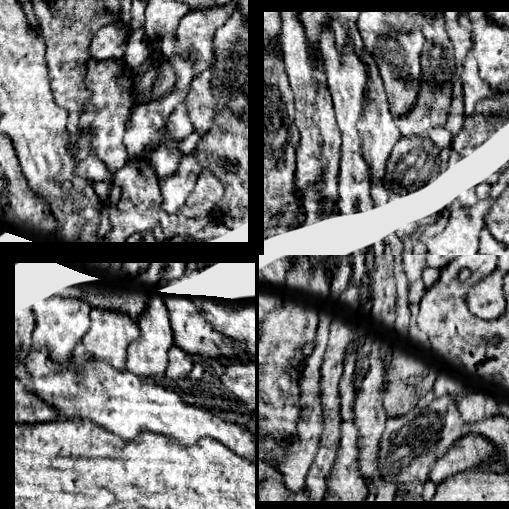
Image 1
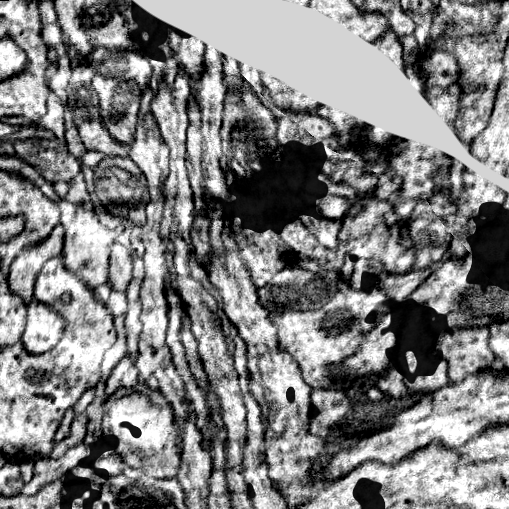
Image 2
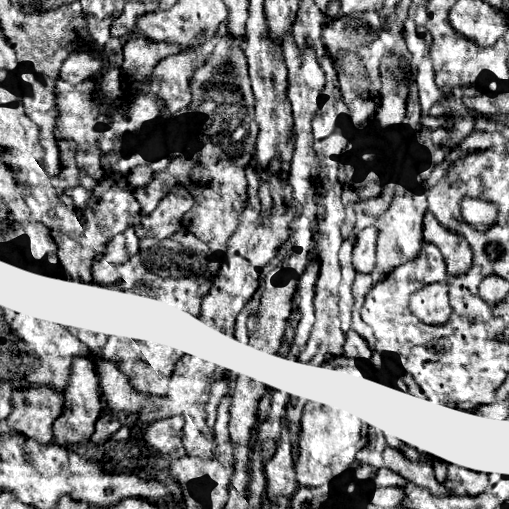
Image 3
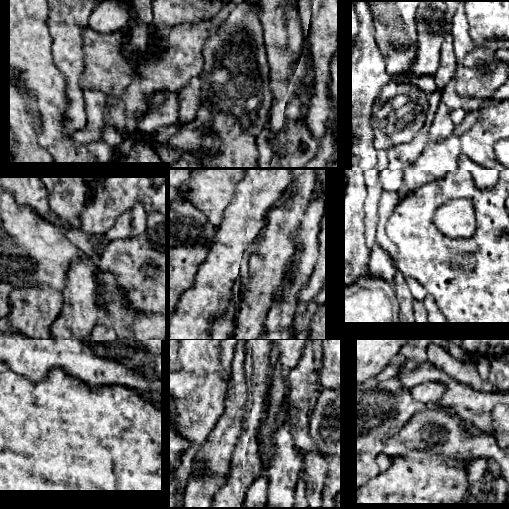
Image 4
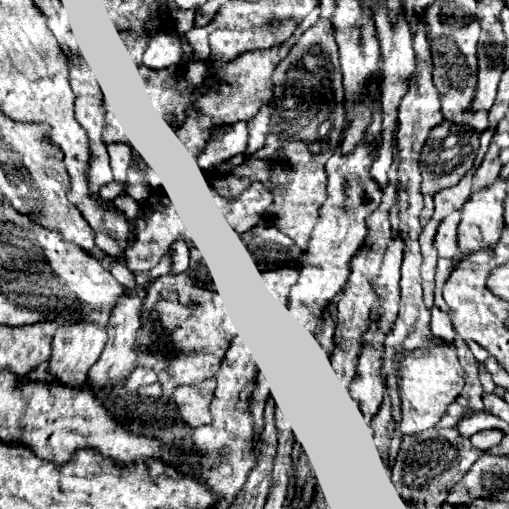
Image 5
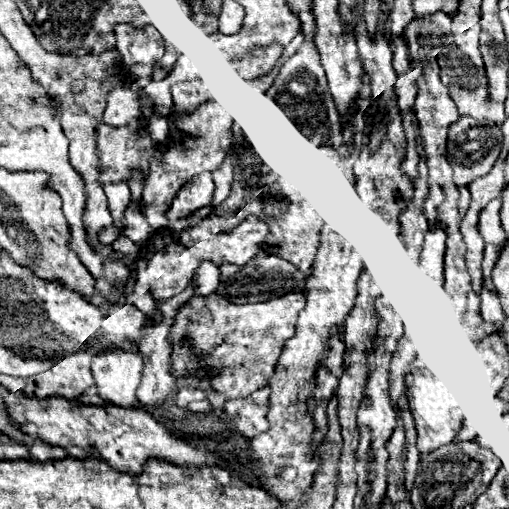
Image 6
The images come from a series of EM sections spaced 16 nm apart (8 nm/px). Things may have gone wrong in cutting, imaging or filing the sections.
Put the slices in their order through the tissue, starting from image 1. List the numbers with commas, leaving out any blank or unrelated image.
1, 2, 3, 4, 5, 6

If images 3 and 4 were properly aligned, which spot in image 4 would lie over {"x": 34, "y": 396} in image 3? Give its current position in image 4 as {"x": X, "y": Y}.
{"x": 32, "y": 297}

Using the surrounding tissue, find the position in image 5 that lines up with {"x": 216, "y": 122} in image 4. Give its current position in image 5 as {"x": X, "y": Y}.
{"x": 286, "y": 149}

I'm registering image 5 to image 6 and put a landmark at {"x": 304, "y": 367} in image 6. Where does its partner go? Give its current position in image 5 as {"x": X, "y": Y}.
{"x": 245, "y": 367}

